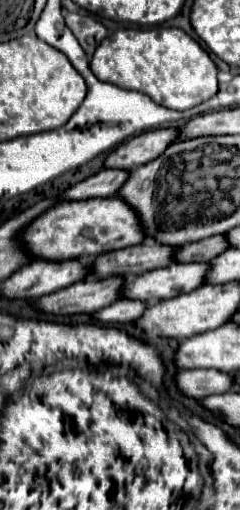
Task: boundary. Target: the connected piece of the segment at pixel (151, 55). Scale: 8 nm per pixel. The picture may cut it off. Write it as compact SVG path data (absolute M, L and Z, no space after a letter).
M177 27L117 29L97 47L91 59L91 71L99 81L109 81L121 89L145 93L155 103L177 111L191 109L215 97L219 91L217 65L197 41Z

